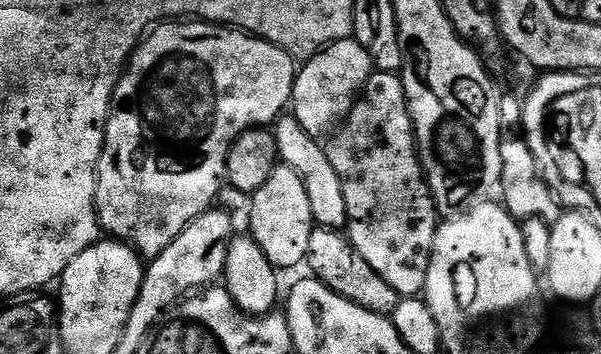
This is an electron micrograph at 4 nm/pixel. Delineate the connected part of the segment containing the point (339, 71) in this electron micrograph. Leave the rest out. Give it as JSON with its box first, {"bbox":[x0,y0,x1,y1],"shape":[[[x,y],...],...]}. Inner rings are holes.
{"bbox":[292,37,374,135],"shape":[[[349,37],[331,42],[311,56],[305,65],[295,76],[292,116],[300,122],[304,131],[322,135],[325,129],[333,130],[350,114],[361,89],[374,72],[374,64],[366,48]]]}

